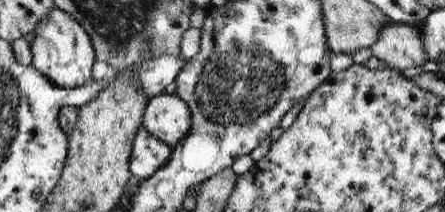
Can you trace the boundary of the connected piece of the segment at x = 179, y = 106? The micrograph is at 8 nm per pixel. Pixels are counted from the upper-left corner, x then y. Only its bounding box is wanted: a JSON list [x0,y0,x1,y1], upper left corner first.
[142,93,192,145]

